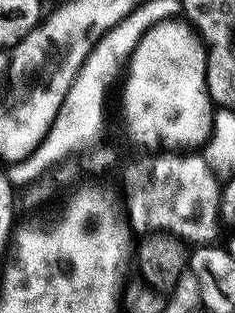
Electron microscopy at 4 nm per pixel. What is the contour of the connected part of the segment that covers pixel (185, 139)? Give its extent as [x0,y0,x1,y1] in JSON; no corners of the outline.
[120,20,214,151]

